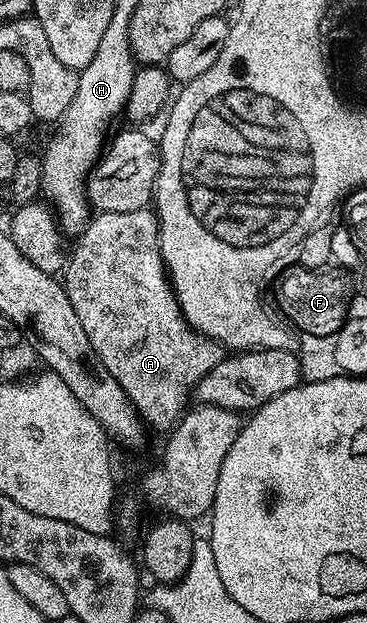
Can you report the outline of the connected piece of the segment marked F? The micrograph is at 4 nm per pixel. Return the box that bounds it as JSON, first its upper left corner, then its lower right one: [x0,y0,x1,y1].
[275,263,351,336]

